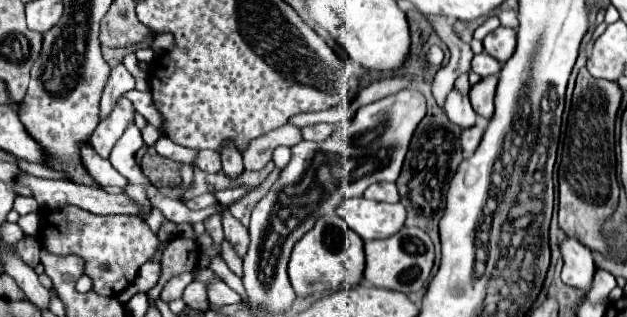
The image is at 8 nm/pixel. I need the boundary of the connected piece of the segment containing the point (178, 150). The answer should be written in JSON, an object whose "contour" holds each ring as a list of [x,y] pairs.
{"contour":[[[160,137],[156,141],[156,151],[162,155],[162,157],[168,157],[168,159],[176,159],[176,161],[184,161],[184,163],[194,163],[196,155],[198,155],[198,149],[190,149],[190,147],[182,147],[182,145],[176,145],[174,141],[170,141],[168,137]]]}

